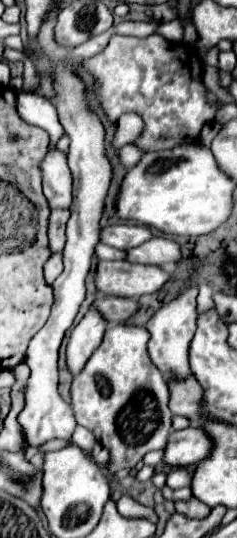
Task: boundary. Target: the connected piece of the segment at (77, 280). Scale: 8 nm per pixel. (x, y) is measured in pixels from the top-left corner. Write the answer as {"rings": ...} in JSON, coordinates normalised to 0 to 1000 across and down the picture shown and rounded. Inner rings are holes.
{"rings":[[[207,30],[190,33],[173,56],[165,56],[165,82],[181,86],[190,100],[232,112],[232,167],[241,167],[241,204],[249,204],[249,227],[274,238],[274,249],[300,257],[291,271],[291,312],[308,323],[308,379],[300,379],[300,405],[283,413],[283,454],[266,465],[266,487],[274,502],[266,509],[224,524],[224,543],[232,543],[232,561],[215,572],[215,587],[198,602],[131,628],[105,669],[131,695],[105,710],[97,721],[97,762],[80,766],[72,781],[89,788],[97,810],[114,818],[114,829],[173,829],[207,818],[257,814],[291,818],[325,784],[308,773],[308,762],[291,751],[257,743],[245,730],[245,654],[257,632],[283,617],[283,610],[308,602],[308,591],[359,554],[359,517],[384,498],[392,483],[392,461],[418,450],[418,401],[435,390],[435,372],[460,349],[468,335],[468,309],[443,294],[443,242],[426,223],[376,204],[350,175],[350,156],[342,149],[300,138],[300,126],[257,115],[257,89],[232,86],[224,74],[224,48],[232,33]]]}

